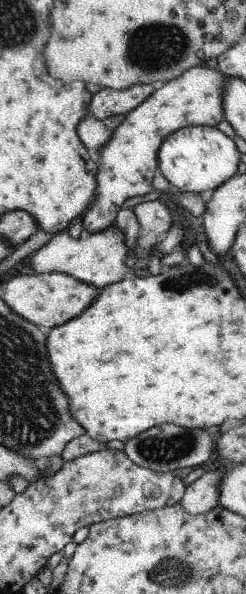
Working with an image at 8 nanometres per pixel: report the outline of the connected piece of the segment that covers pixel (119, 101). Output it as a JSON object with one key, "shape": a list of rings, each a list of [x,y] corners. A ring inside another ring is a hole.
{"shape":[[[152,83],[134,85],[124,90],[101,88],[101,91],[93,95],[93,101],[89,107],[91,115],[98,120],[126,115],[154,94],[159,86],[160,84]]]}

